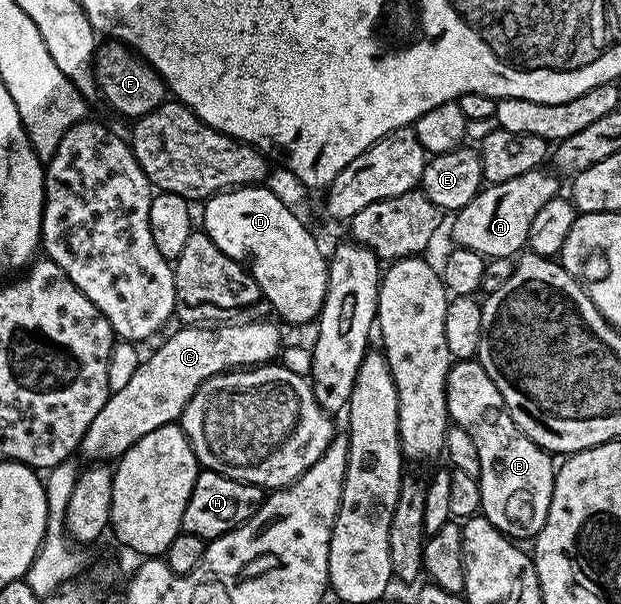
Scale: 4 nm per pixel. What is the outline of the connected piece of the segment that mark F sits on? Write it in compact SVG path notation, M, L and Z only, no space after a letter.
M107 39L95 48L95 85L98 94L119 115L128 115L131 121L157 109L168 98L167 84L151 68L146 59L132 51L118 39Z

